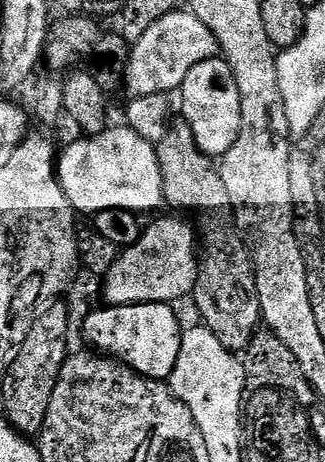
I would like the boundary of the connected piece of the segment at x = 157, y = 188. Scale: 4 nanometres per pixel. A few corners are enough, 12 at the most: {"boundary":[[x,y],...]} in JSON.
{"boundary":[[108,127],[66,146],[76,214],[164,204],[159,149]]}

